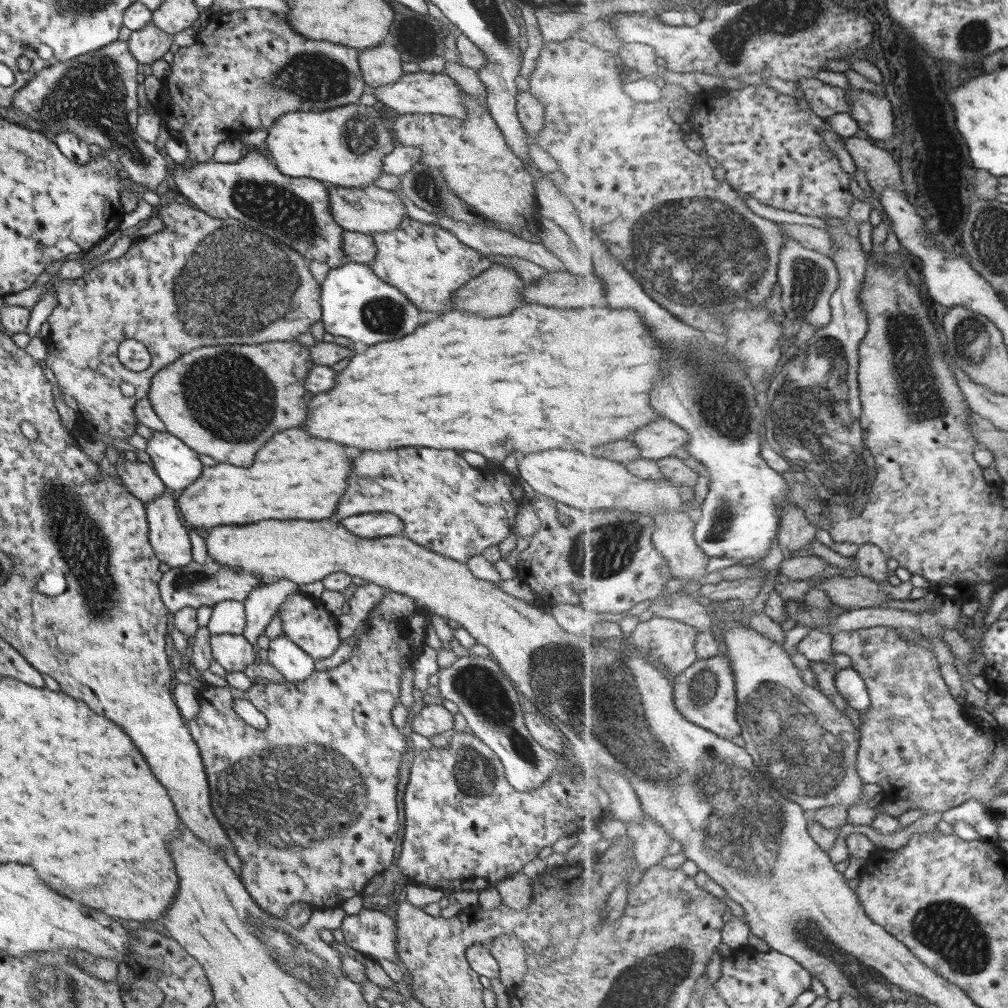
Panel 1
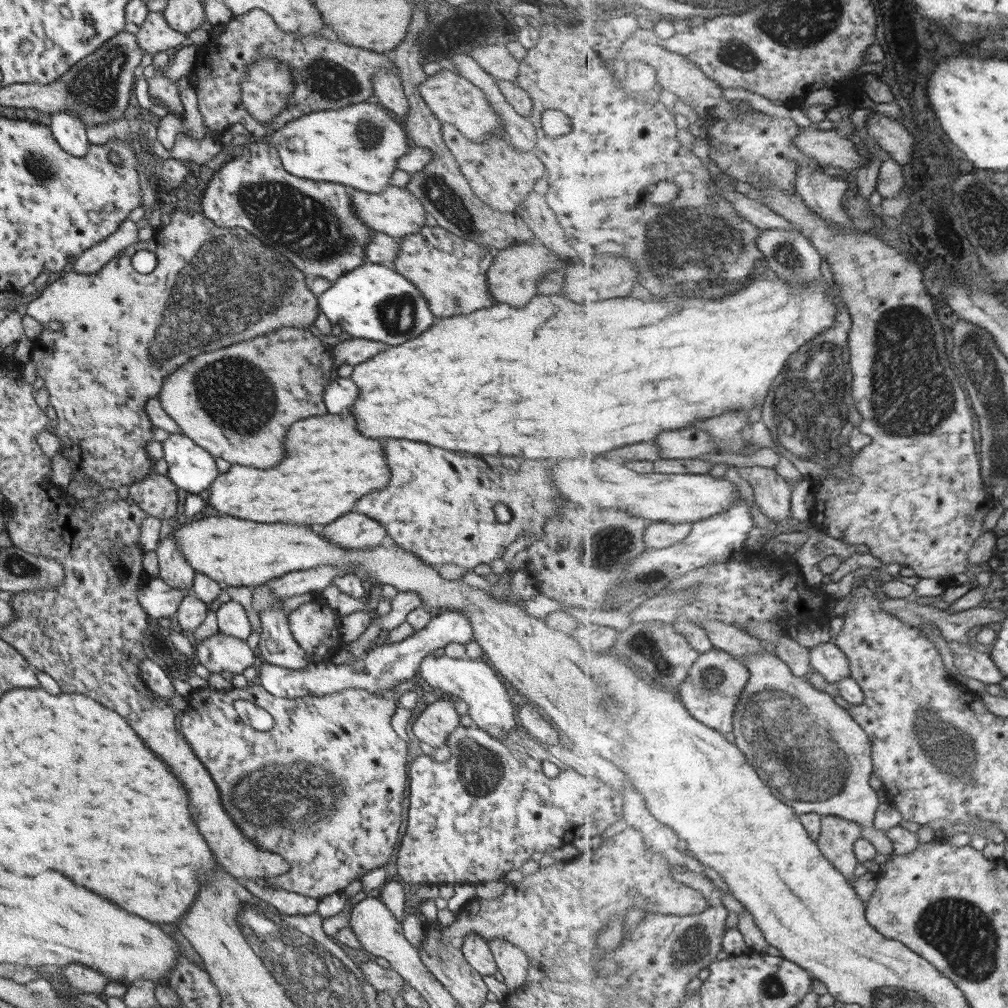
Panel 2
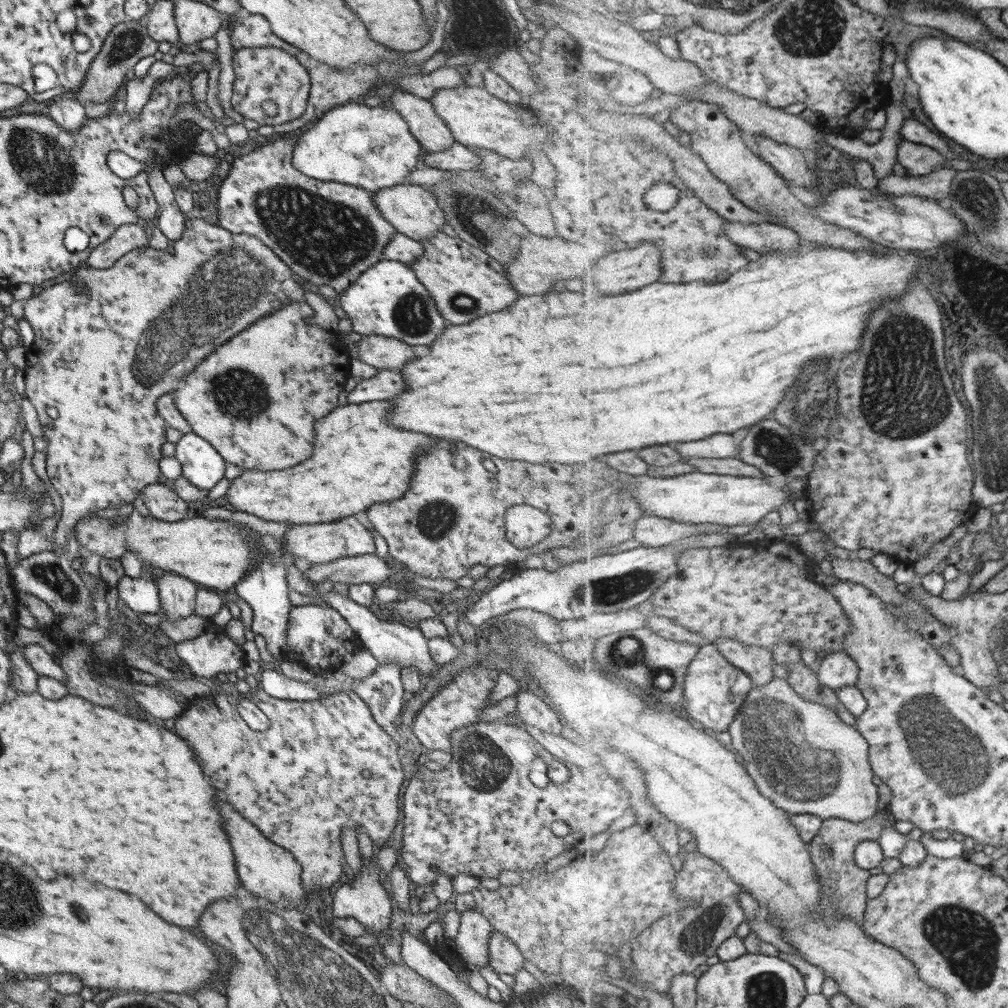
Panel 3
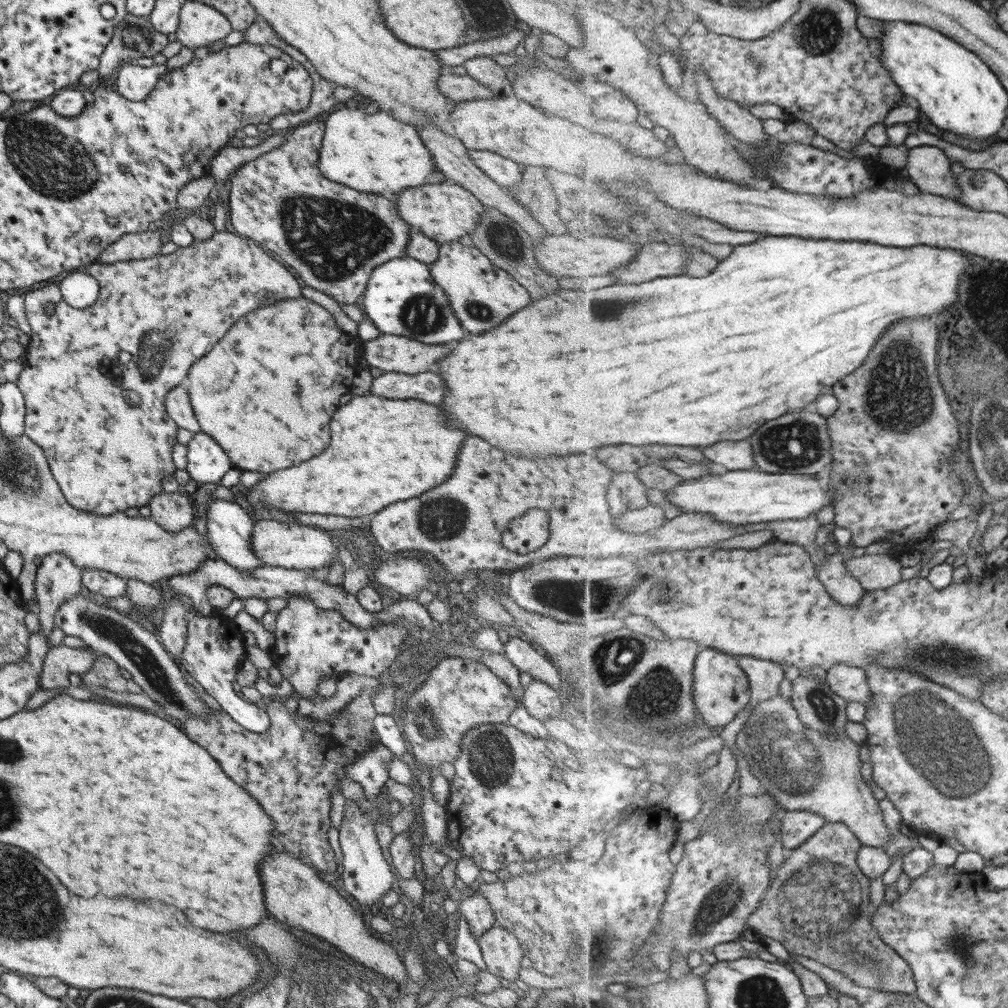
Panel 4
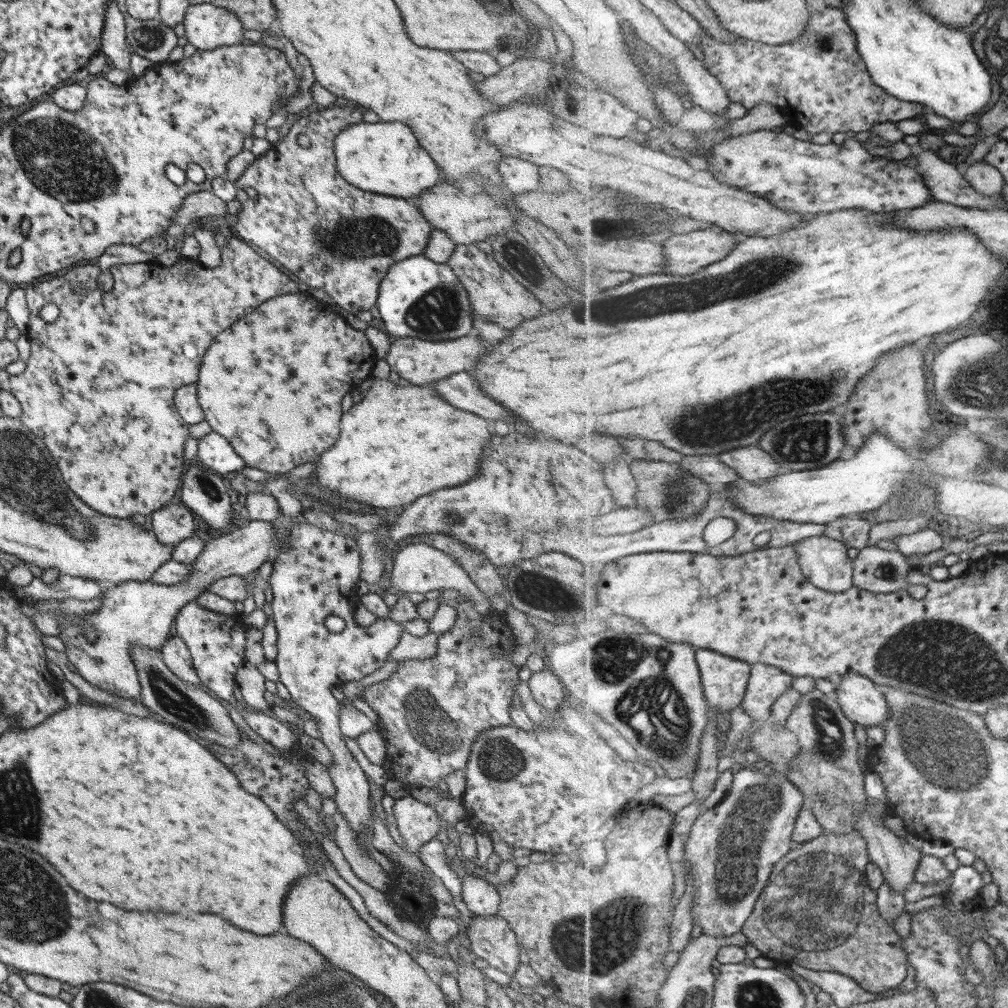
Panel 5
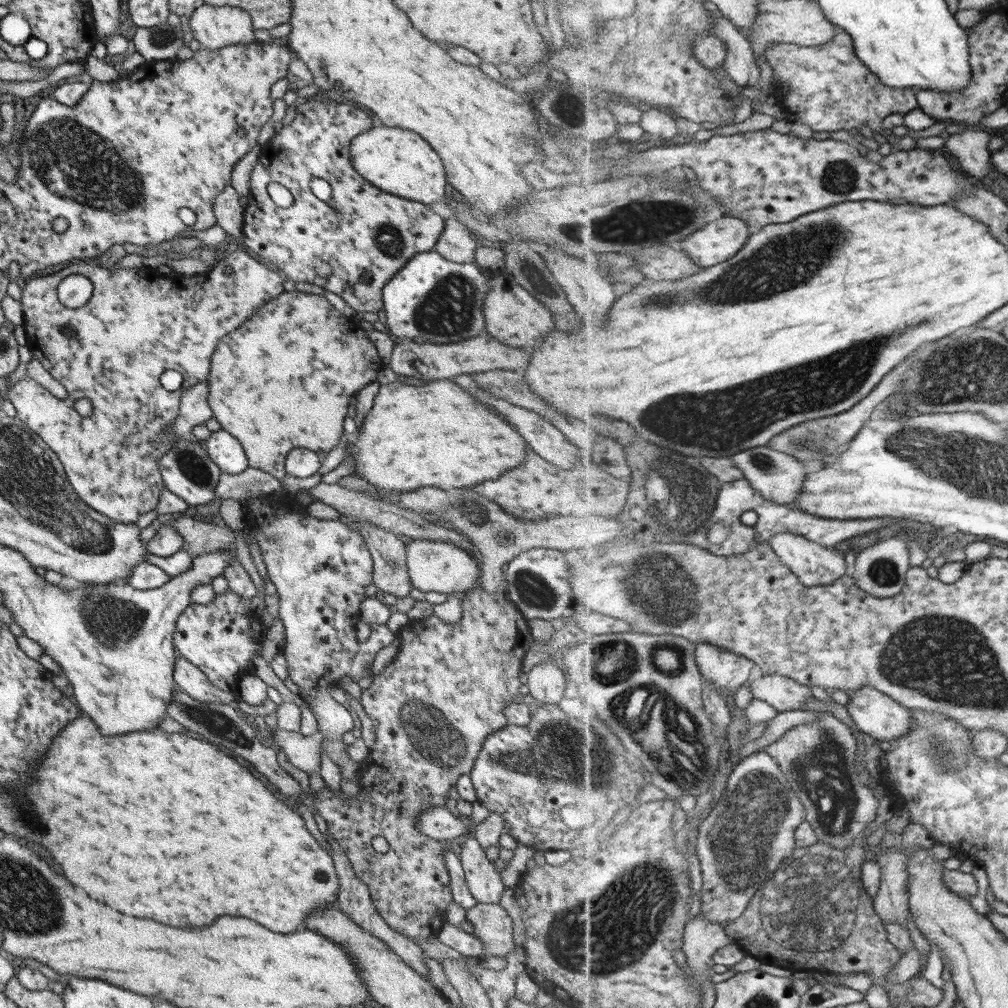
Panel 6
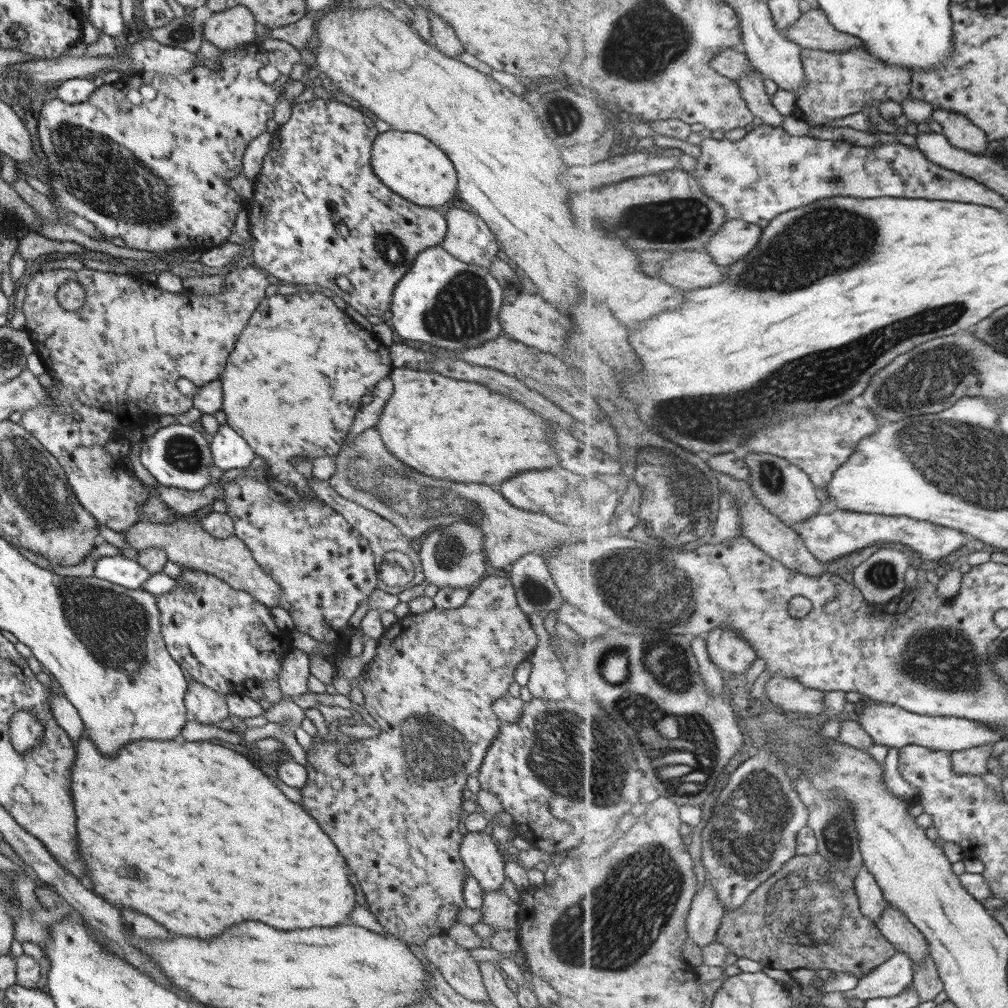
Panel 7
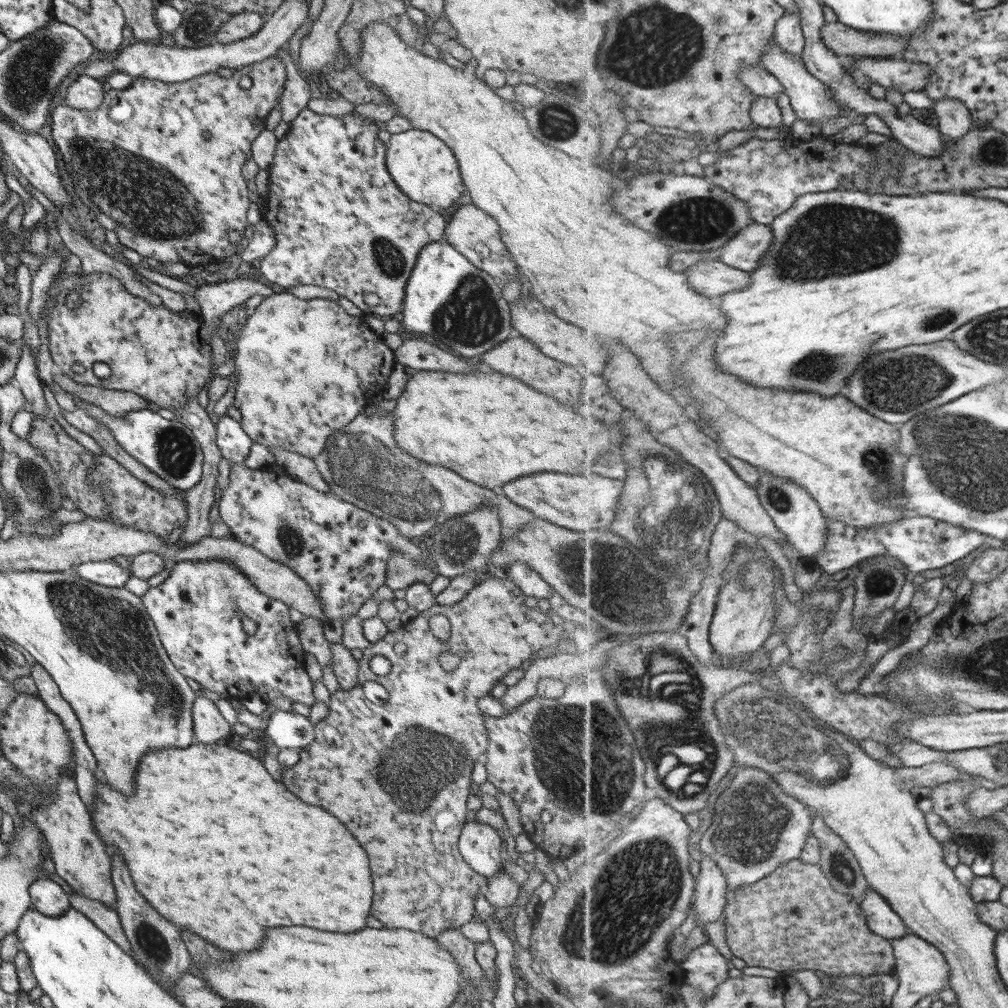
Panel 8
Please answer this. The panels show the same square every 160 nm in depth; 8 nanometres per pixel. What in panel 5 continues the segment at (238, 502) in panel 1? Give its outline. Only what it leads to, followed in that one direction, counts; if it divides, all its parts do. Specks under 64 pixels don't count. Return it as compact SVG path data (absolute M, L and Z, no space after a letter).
M369 376L371 385L369 389L363 393L361 401L359 403L352 404L350 409L347 410L340 416L340 433L338 434L337 440L323 453L316 458L317 467L315 471L309 476L315 480L314 484L323 487L329 492L335 492L337 496L341 498L351 498L351 500L358 500L369 504L369 506L374 506L375 508L389 508L395 509L396 507L403 507L407 504L411 504L416 498L435 492L435 490L445 489L448 487L458 486L465 482L469 483L473 477L478 474L478 468L480 468L480 462L482 462L483 446L487 446L491 434L487 430L487 422L481 420L479 416L471 414L471 412L463 412L463 410L457 410L453 408L451 404L447 404L441 395L431 386L417 386L408 383L401 383L401 385L396 385L387 379L378 379Z

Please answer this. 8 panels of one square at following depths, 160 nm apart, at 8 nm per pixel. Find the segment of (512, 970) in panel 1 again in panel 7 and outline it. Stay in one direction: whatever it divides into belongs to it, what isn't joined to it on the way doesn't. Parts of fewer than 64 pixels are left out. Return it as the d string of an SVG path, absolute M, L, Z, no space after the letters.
M500 888L484 893L479 910L483 916L481 922L489 924L494 928L494 932L518 928L518 905L513 903Z

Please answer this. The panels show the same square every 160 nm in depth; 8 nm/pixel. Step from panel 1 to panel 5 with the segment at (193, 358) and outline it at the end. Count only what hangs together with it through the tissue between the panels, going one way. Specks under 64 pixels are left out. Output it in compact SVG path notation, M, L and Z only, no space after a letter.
M306 292L295 294L277 295L263 301L254 311L244 315L237 322L232 322L225 330L222 330L211 342L209 349L201 359L198 379L195 382L196 399L200 409L213 432L220 434L231 445L234 453L243 459L249 468L257 468L271 474L284 474L293 470L299 464L314 462L320 454L323 454L336 440L340 433L341 398L346 392L358 387L359 383L369 378L375 361L372 350L363 331L355 330L332 306L322 303Z

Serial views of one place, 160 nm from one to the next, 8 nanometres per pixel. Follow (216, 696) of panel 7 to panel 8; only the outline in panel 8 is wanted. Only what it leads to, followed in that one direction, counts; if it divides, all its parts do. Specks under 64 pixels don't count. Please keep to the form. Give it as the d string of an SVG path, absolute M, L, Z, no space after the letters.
M197 694L191 705L191 720L192 734L197 743L211 744L230 736L229 724L220 716L214 703L201 695Z

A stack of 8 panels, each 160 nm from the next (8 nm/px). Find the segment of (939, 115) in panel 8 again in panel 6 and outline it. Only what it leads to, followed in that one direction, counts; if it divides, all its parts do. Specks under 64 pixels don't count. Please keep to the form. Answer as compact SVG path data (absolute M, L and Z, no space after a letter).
M959 127L959 132L951 132L951 135L945 140L944 149L946 149L950 155L955 156L958 159L958 168L969 176L974 177L979 183L985 176L989 176L991 172L992 152L989 151L989 142L991 137L984 131L973 131Z

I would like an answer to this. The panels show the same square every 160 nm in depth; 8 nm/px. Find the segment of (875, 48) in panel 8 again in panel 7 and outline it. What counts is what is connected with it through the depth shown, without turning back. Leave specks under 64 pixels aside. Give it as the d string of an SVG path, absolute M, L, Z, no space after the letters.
M821 8L803 11L801 18L787 30L785 37L800 44L803 49L829 52L865 46L863 40L835 28L827 13Z

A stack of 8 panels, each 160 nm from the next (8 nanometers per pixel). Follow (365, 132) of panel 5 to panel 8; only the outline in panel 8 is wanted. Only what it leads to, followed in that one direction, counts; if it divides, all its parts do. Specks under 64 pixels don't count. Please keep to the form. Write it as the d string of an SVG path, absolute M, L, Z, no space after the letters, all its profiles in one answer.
M413 128L387 136L385 166L405 196L436 210L447 209L455 203L464 186L455 155L443 141L430 132Z

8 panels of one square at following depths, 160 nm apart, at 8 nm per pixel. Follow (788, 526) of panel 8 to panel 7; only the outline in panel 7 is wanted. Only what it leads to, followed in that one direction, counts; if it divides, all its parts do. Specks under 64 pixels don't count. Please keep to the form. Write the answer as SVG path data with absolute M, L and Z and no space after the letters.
M762 452L745 453L745 458L752 470L749 482L755 496L787 526L796 526L798 522L805 522L808 518L819 514L822 504L821 495L816 484L801 466L779 455Z

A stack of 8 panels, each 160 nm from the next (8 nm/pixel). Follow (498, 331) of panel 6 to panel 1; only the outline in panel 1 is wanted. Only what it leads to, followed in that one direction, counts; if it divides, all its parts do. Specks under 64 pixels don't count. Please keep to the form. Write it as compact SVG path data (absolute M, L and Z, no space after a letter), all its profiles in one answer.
M405 216L395 230L371 235L375 258L368 263L373 274L399 289L408 301L427 312L446 313L452 308L452 294L467 281L490 268L491 260L465 244L459 243L451 232L433 224L421 224Z

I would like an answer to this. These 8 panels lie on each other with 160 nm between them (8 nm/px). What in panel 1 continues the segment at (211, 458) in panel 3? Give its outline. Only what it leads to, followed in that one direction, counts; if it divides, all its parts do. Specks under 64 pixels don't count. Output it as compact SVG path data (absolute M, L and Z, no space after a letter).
M165 430L152 431L151 437L146 441L145 452L151 459L151 466L155 469L163 486L173 491L181 491L199 478L204 466L197 458L197 453L183 444L174 434L169 434Z

